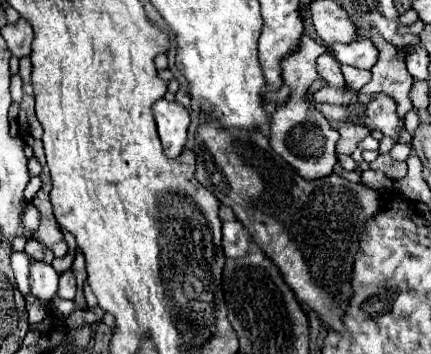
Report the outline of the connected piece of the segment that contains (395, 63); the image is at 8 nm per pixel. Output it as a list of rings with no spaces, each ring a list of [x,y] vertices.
[[[370,30],[372,44],[380,50],[380,60],[372,68],[372,78],[370,82],[360,90],[360,94],[374,94],[374,92],[384,92],[390,98],[398,102],[398,112],[400,116],[406,116],[406,112],[412,110],[412,102],[408,98],[410,86],[412,86],[412,76],[408,76],[408,70],[404,62],[400,60],[400,54],[396,52],[398,48],[386,42],[378,30]]]

